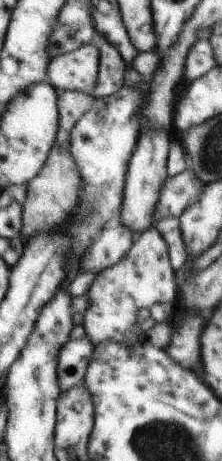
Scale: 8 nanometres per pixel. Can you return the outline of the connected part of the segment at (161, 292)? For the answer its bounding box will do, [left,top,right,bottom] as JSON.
[83,227,180,346]

